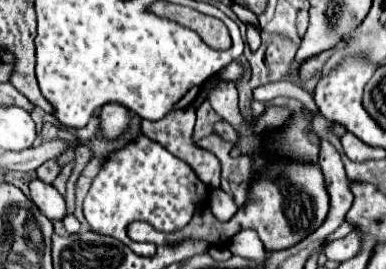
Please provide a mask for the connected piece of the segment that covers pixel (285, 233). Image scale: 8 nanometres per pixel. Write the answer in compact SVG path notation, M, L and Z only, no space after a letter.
M219 78L211 86L207 86L207 102L221 118L225 118L239 130L241 138L239 138L239 144L233 148L233 152L237 152L237 156L243 152L251 154L255 160L255 168L261 172L261 178L251 184L247 204L243 208L239 208L237 214L229 222L219 222L211 214L209 206L199 208L197 214L193 216L193 220L187 224L187 228L183 228L181 232L173 232L173 234L157 232L153 228L149 228L149 224L145 224L145 222L133 222L127 230L129 238L133 238L135 242L153 242L155 246L175 246L175 244L181 244L191 238L205 240L209 246L225 246L237 232L249 228L259 234L261 242L265 244L265 250L273 252L273 250L291 248L293 244L297 244L299 240L309 236L315 228L319 228L329 212L329 196L325 190L325 180L323 180L321 168L317 164L297 164L297 162L277 162L277 164L269 166L261 152L261 132L269 130L269 128L285 126L285 122L289 118L289 110L287 108L267 108L267 112L259 118L255 128L249 130L249 128L245 128L243 118L239 114L236 85L229 80L219 80Z

